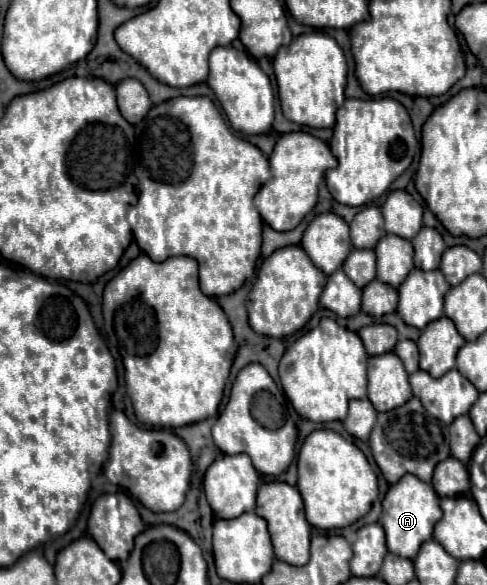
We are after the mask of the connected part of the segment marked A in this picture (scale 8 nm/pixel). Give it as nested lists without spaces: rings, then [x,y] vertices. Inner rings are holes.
[[[403,475],[395,485],[389,487],[383,499],[383,515],[379,519],[387,535],[387,547],[391,553],[415,559],[421,543],[433,537],[433,525],[441,519],[439,495],[429,483],[421,483],[415,475]]]

